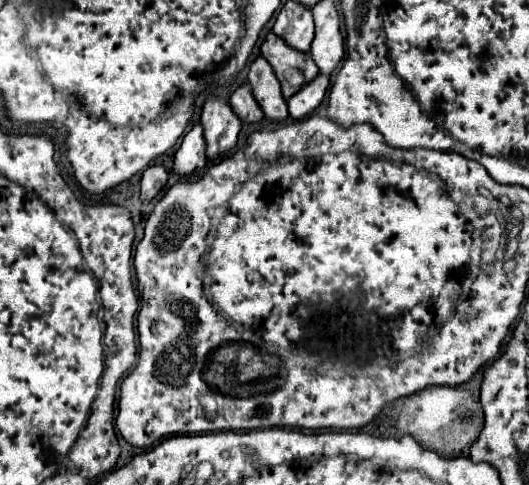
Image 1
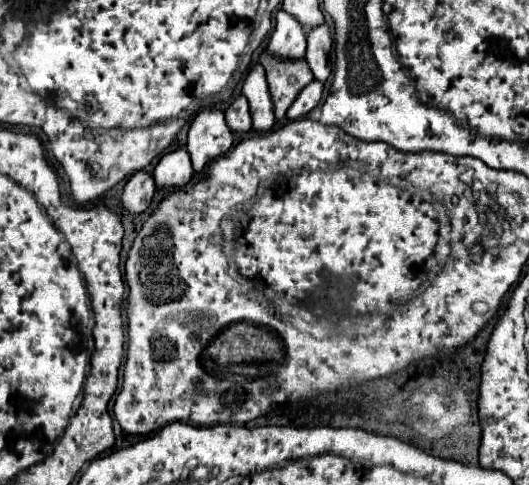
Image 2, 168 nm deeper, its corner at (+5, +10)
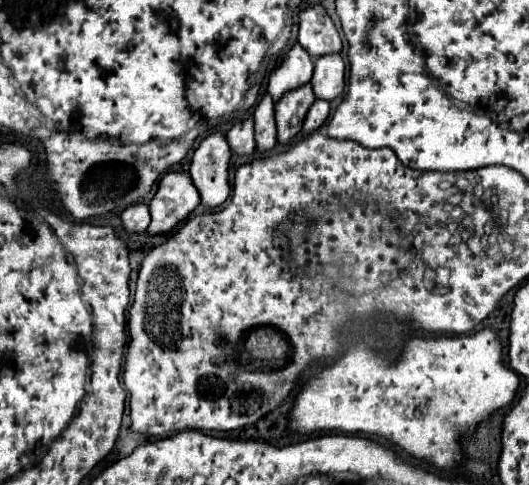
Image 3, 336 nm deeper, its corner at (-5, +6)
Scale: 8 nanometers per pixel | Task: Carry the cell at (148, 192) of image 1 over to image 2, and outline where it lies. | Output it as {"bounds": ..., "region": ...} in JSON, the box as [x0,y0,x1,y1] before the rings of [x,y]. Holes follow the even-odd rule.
{"bounds":[122,172,154,214],"region":[[[136,172],[124,186],[122,206],[130,214],[142,214],[152,204],[154,196],[154,178],[148,172]]]}

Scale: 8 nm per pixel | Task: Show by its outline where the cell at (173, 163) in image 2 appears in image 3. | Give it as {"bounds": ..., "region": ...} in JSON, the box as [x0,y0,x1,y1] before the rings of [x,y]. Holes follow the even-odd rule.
{"bounds":[150,172,200,234],"region":[[[166,172],[150,202],[150,234],[166,234],[200,204],[198,188],[186,172]]]}

